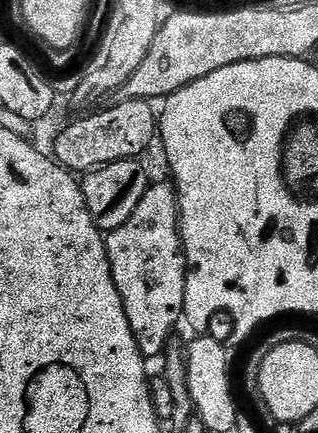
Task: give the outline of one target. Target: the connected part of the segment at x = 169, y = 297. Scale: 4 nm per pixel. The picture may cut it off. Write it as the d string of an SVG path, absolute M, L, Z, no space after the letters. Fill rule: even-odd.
M152 183L147 187L145 198L137 202L137 210L133 210L125 226L117 226L117 230L105 236L113 282L117 286L117 294L121 294L125 318L129 318L129 330L133 330L133 338L137 338L137 346L145 358L162 357L169 347L175 327L183 320L187 260L183 256L183 239L179 236L179 196L174 183L166 183Z

